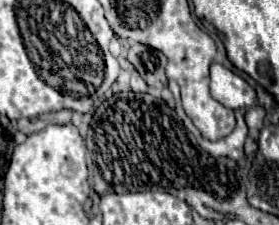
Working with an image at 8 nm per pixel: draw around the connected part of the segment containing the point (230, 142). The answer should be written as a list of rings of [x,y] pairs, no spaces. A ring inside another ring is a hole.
[[[169,81],[169,89],[171,89],[171,93],[173,93],[175,101],[177,101],[175,111],[177,111],[178,117],[181,117],[187,132],[195,137],[196,144],[201,147],[202,151],[213,155],[213,157],[229,157],[233,161],[243,157],[243,143],[245,143],[245,137],[247,137],[247,125],[245,125],[245,119],[243,119],[245,109],[237,109],[235,111],[237,127],[233,129],[233,133],[223,137],[223,139],[219,139],[219,141],[215,141],[215,143],[211,143],[211,141],[201,137],[201,133],[183,110],[179,85],[175,81]]]

